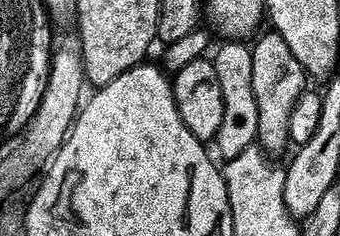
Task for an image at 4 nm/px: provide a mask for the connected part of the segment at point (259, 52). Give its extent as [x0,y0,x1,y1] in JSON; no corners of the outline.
[250,31,308,155]

